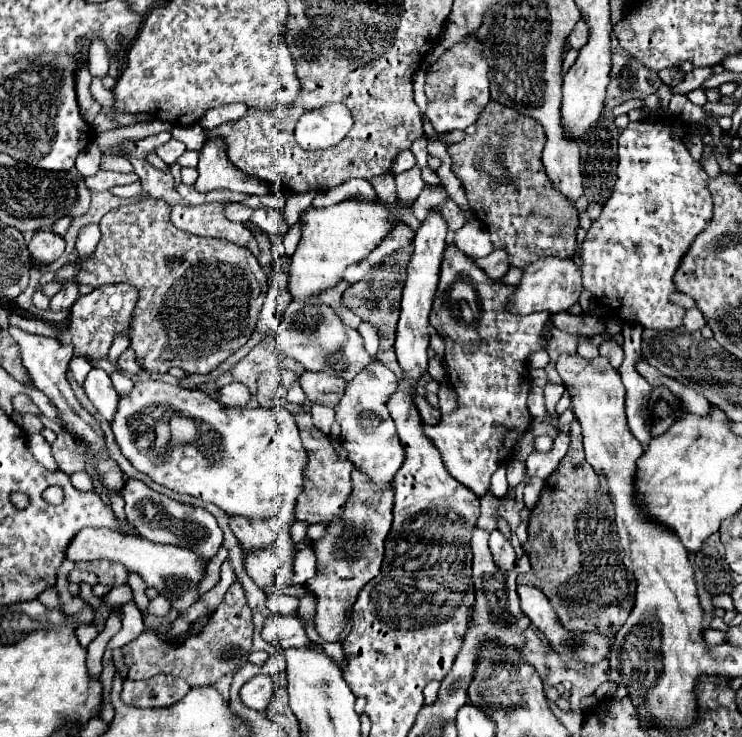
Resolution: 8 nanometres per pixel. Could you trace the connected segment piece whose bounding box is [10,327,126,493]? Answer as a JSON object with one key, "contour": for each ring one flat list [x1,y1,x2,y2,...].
{"contour":[[10,327,10,335,14,337,14,341,16,341,18,347,20,347,22,365,28,369,34,387,36,387,38,391,42,391,42,393,50,399,50,403,56,407,58,419,60,419,60,423,62,423,62,429,64,429,70,437,74,437,74,439,78,439,78,441,82,441,82,443,88,445,86,457,90,459,90,463,94,465,96,473,100,475,102,485,104,485,108,491,112,491,112,493,120,493,122,487,124,487,124,483,126,483,126,475,124,475,124,471,118,467,118,463,116,463,116,461,108,455,108,451,106,451,104,433,102,433,102,429,100,429,100,423,96,421,94,415,90,415,90,413,82,407,82,403,76,399,76,395,74,395,70,383,68,383,68,379,66,379,68,363,70,363,70,359,74,357,74,349,72,349,70,345,58,343,58,341,52,339,52,337,32,335,32,333,26,333,26,331,18,329,18,327]]}

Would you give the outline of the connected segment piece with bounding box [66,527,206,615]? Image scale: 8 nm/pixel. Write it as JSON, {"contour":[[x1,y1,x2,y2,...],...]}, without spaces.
{"contour":[[90,527,82,529,68,545,66,557,70,561,92,561,92,559,110,559,122,563,126,569,136,571,144,577,148,587,156,587,162,595,166,595,172,601,172,607,178,609,182,615,190,605,198,601,196,597,196,585,204,577,206,567,200,565,198,555,194,551,176,547,176,545,156,545,150,543,142,537,132,537,132,535,122,535,112,529,104,527]]}

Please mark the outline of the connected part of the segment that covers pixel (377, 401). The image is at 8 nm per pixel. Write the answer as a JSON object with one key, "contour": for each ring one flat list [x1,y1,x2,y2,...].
{"contour":[[374,361,362,373,358,373,352,383,348,383,342,401,334,407,336,421,342,427,340,441,348,451,348,459,382,489,392,485,392,479,404,461,404,449,396,435,394,421,386,409,386,401,396,391,396,387,396,375,380,361]]}

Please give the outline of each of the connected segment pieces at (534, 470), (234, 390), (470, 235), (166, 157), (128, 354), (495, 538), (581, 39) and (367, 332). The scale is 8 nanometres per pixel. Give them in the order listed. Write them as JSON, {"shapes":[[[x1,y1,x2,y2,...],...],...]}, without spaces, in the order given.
{"shapes":[[[558,433,558,437,554,439,554,447,549,452,541,453,534,451,528,459,526,459,526,467,528,467,528,475,530,477,540,477,546,479,562,461,562,457,566,455,570,445,570,437,564,433]],[[230,383,218,389,218,401,226,407,244,407,250,401,250,391,242,383]],[[468,221,462,229,454,233,454,245,468,255,470,259,486,257,492,253,492,243,490,243,490,233,484,227,482,221]],[[168,141,168,143,160,145,160,147,156,147,154,151,166,165,174,165,176,159,186,151,186,145,180,143,180,141]],[[130,347,118,357,118,367,122,367,122,371,132,373,132,375,140,371,140,367,138,367,138,363,136,363,136,357,134,357,134,351,132,351]],[[496,529,490,533,490,551,492,551,492,557,494,557,494,563,502,569,512,569,514,567,514,549,510,545,510,541]],[[582,19,574,25,574,31,570,33,568,41,570,41,570,47,572,49,582,49,584,43,588,41,588,27,586,27,586,23]],[[362,321,360,327,358,327,358,331,360,331,360,335,364,337,366,351,368,351,370,355,376,355,376,353,378,353,378,331,376,331,376,327,372,327,370,323]]]}

